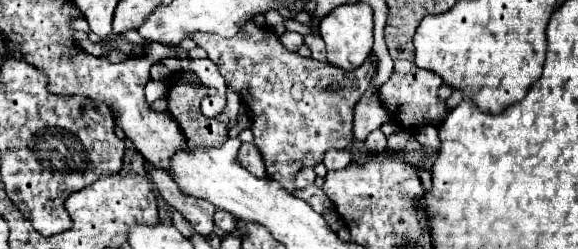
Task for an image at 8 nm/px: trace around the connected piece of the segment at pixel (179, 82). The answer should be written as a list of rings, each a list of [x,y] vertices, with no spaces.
[[[186,71],[186,73],[174,73],[168,79],[168,91],[166,91],[166,99],[168,99],[168,113],[176,119],[176,123],[180,125],[186,143],[202,143],[202,147],[218,147],[228,139],[228,129],[222,121],[216,119],[208,119],[202,115],[200,111],[200,101],[208,95],[208,87],[202,83],[194,83],[196,79],[194,71]]]

